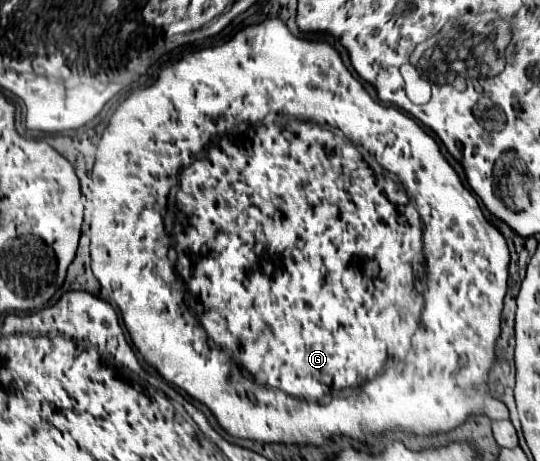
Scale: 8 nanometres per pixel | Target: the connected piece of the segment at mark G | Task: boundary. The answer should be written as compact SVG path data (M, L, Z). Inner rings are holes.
M267 19L267 21L263 21L263 23L259 23L259 25L251 25L251 27L245 27L245 29L241 29L241 31L239 31L239 33L237 33L237 35L235 35L235 37L233 37L233 39L231 39L231 41L227 41L227 43L225 43L225 45L219 45L219 46L210 46L210 47L205 47L205 48L203 48L203 49L201 49L201 51L197 51L197 50L195 50L195 51L188 51L188 52L186 52L186 53L185 53L185 54L184 54L184 55L183 55L183 56L182 56L182 58L181 58L181 61L177 61L177 63L173 63L173 65L169 65L169 67L165 67L165 69L163 69L163 71L161 71L161 75L159 75L159 79L157 79L157 81L155 81L155 83L153 83L153 85L151 85L151 87L147 87L147 89L143 89L143 91L135 91L135 93L131 93L131 95L129 95L129 97L127 97L127 99L125 99L125 101L123 101L123 103L121 103L121 105L119 105L119 107L117 107L117 111L115 111L115 113L113 113L113 117L111 117L111 121L109 121L109 125L107 125L107 129L105 129L105 133L103 133L103 137L101 137L101 141L99 141L99 147L97 147L97 159L95 159L95 167L93 167L93 177L91 177L91 179L93 179L93 185L91 185L91 229L89 229L89 235L91 235L91 267L93 267L93 275L95 275L95 277L97 277L97 279L99 279L99 283L101 283L101 287L103 287L103 289L105 289L105 291L107 291L107 293L109 293L109 297L110 297L110 298L111 298L111 299L110 299L110 303L111 303L111 304L112 304L112 305L113 305L113 304L114 304L114 305L115 305L115 307L118 307L118 308L119 308L119 312L120 312L120 314L121 314L121 317L123 317L123 323L125 323L125 327L127 327L127 331L129 331L129 335L131 335L131 341L133 341L133 345L135 345L135 347L137 347L137 349L139 349L139 353L141 353L141 355L143 355L143 357L145 357L145 361L147 361L147 363L151 363L151 365L153 365L153 367L155 367L155 369L157 369L157 371L159 371L159 373L161 373L161 377L163 377L163 379L167 379L167 381L169 381L169 383L173 383L173 385L177 385L177 387L181 387L181 389L183 389L183 391L185 391L185 393L187 393L187 395L191 395L191 397L193 397L193 399L197 399L197 401L201 401L201 403L205 403L205 405L207 405L207 407L209 407L209 409L211 409L211 411L213 411L213 413L215 413L215 417L217 417L217 421L219 421L219 425L221 425L221 427L223 427L223 429L225 429L225 431L227 431L227 433L229 433L229 435L235 435L235 437L247 437L247 439L253 439L253 441L267 441L267 443L311 443L311 445L323 445L323 443L325 443L325 441L327 441L327 439L329 439L329 437L331 437L331 435L335 435L335 437L341 437L341 435L343 435L343 437L353 437L353 439L359 439L359 441L367 441L367 439L369 439L369 437L371 437L371 435L377 435L377 433L393 433L393 431L399 431L399 429L401 429L401 431L411 431L411 433L419 433L419 435L425 435L425 433L435 433L435 431L449 431L449 429L453 429L453 427L457 427L457 425L461 425L461 423L463 423L463 421L465 421L465 419L467 419L467 415L471 415L471 413L487 413L487 415L489 415L489 417L491 417L491 419L509 419L509 409L507 409L507 407L505 407L505 403L503 403L503 401L497 401L497 399L487 399L487 397L485 397L485 393L483 393L483 391L479 391L479 381L481 381L481 379L485 379L485 375L487 375L487 371L489 371L489 369L491 369L491 365L493 365L493 345L495 345L495 339L497 339L497 333L499 333L499 317L501 317L501 309L503 309L503 297L505 297L505 291L507 291L507 267L509 267L509 251L507 251L507 243L505 243L505 239L503 239L503 235L501 235L501 233L499 233L499 231L497 231L497 229L495 229L495 227L493 227L493 225L491 225L491 223L487 223L487 219L485 219L485 217L483 217L483 213L481 213L481 209L479 209L479 203L477 203L477 199L475 199L475 197L473 197L473 195L471 195L471 191L469 191L469 189L467 189L467 187L465 187L465 185L463 185L463 183L461 183L461 179L459 179L459 175L457 175L457 173L455 173L455 169L453 169L453 167L451 167L451 165L449 165L449 163L447 163L447 161L445 161L445 157L443 157L443 155L441 155L441 151L439 151L439 147L437 147L437 143L435 143L435 139L433 139L433 137L431 137L431 135L427 135L427 133L425 133L425 131L423 131L423 129L421 129L421 125L419 125L419 123L417 123L417 121L415 121L415 119L413 119L413 117L409 117L409 113L405 113L405 111L401 111L401 109L397 109L397 107L389 107L389 105L381 105L381 103L377 103L377 101L373 101L373 99L371 99L371 95L369 95L369 93L367 93L367 91L365 91L365 89L363 89L363 85L361 85L361 83L359 83L359 81L357 81L357 79L355 79L355 77L353 77L353 75L351 75L351 73L349 73L349 69L347 69L347 67L345 67L345 65L343 65L343 61L341 61L341 55L339 55L339 53L337 53L337 51L335 51L335 49L333 49L333 47L331 47L331 45L329 45L329 43L325 43L325 41L303 41L303 39L297 39L297 37L293 37L293 35L291 35L291 33L289 33L289 29L287 29L287 25L285 25L285 23L283 23L283 21L281 21L281 19ZM269 113L277 113L277 115L291 115L291 117L289 117L289 119L291 119L291 121L289 121L289 123L273 123L273 121L263 121L263 119L265 119L265 117L267 117L267 115L269 115ZM303 121L305 121L305 123L335 123L335 129L337 129L337 131L341 131L341 133L343 133L343 135L345 135L345 137L347 137L347 139L349 139L349 141L345 141L345 137L337 137L337 133L335 133L335 131L331 131L331 129L321 129L321 125L305 125L305 123L303 123ZM179 171L181 171L181 175L183 175L183 171L195 171L195 193L193 193L193 191L189 191L189 195L183 195L183 201L179 201L179 211L181 211L181 213L183 213L183 215L185 215L185 217L187 217L187 227L185 227L185 229L183 229L183 227L181 227L181 225L177 225L177 227L175 227L175 233L173 233L173 237L171 237L171 241L173 241L173 245L175 245L175 247L177 247L177 251L181 251L181 261L179 261L179 263L181 263L181 275L179 275L179 271L177 271L177 269L175 269L175 265L173 265L173 263L171 263L171 259L167 259L167 247L169 247L169 241L167 241L167 231L165 231L165 229L163 229L163 225L165 225L165 223L163 223L163 219L165 219L165 213L167 213L167 193L169 193L169 191L171 191L171 187L175 187L175 185L177 185L177 175L179 175ZM393 177L395 177L395 179L397 179L397 181L399 181L399 183L401 183L401 185L403 185L403 189L405 189L405 191L407 191L407 193L405 193L405 191L403 191L403 189L399 189L399 187L397 187L397 181L393 181ZM421 249L423 249L423 253L425 253L425 261L427 261L427 289L425 289L425 307L423 307L423 299L421 299L421 285L423 285L423 281L419 281L419 283L417 283L417 273L421 273L421 271L423 271L423 253L421 253ZM185 287L187 287L187 289L189 289L189 293L191 293L191 297L193 297L193 301L195 301L195 303L193 303L193 311L195 311L195 315L197 315L197 317L195 317L195 315L193 315L193 313L191 313L191 311L189 311L189 307L187 307L187 305L185 305L185 301L183 301L183 299L185 299L185 293L187 293L187 289L185 289ZM227 353L229 353L229 355L231 355L231 357L233 357L233 359L237 359L237 361L241 361L241 365L243 365L243 367L245 367L245 369L247 369L247 371L249 371L249 373L251 373L251 375L253 375L253 377L257 377L257 381L261 381L261 383L263 383L263 385L265 385L265 387L263 387L263 385L259 385L259 383L257 383L257 381L253 381L253 379L251 379L251 377L249 377L249 373L247 373L247 371L245 371L245 369L243 369L243 367L239 367L239 365L237 365L237 363L235 363L235 361L231 361L231 359L229 359L229 357L227 357ZM389 357L395 357L395 359L403 359L403 361L399 361L399 367L397 367L397 369L385 369L385 371L383 371L383 367L385 367L385 365L387 365L387 359L389 359Z

